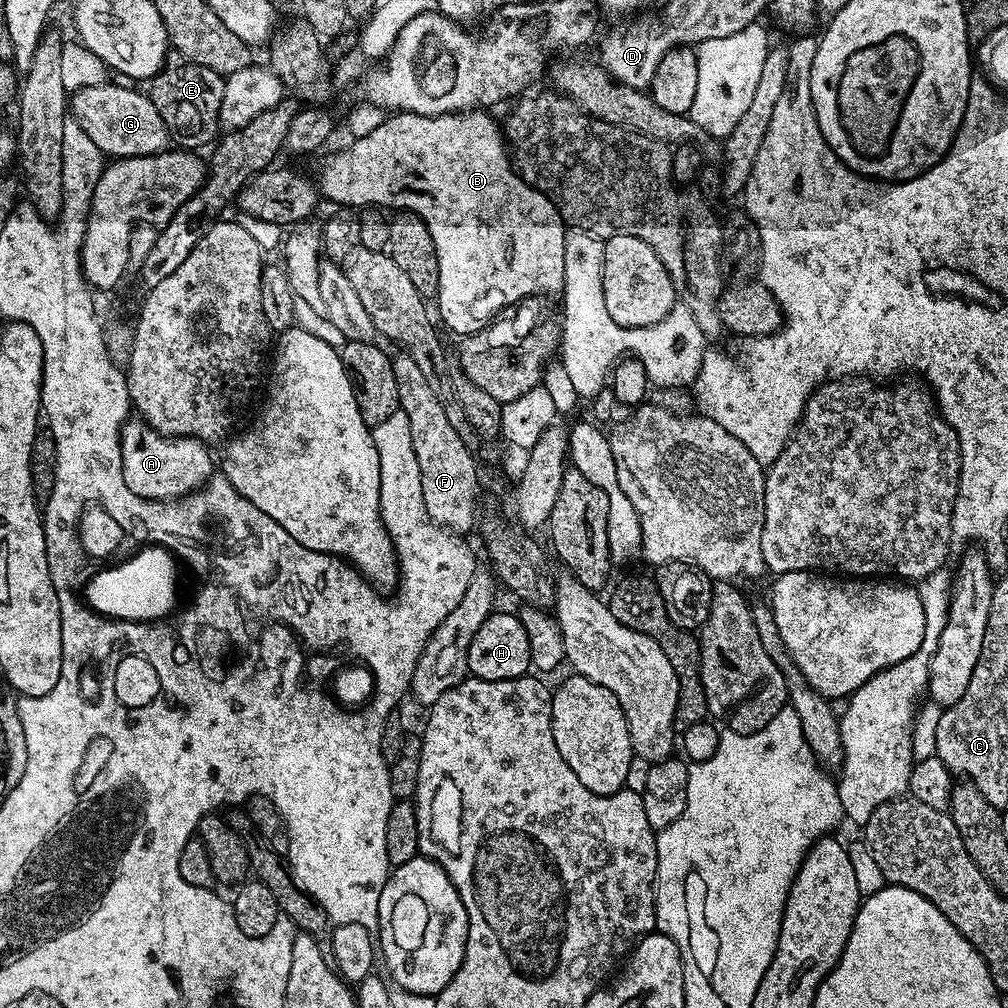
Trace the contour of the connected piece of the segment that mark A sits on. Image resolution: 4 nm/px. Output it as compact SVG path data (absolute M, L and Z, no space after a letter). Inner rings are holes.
M135 419L120 431L122 450L122 478L125 486L141 500L176 502L189 494L203 489L213 475L209 445L188 436L164 436L145 422Z

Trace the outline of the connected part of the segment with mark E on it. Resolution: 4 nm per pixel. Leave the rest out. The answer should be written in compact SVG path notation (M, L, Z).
M185 62L165 63L150 81L150 95L162 122L168 127L171 139L181 149L200 150L203 144L211 145L217 139L220 123L220 107L224 93L225 77L206 66Z

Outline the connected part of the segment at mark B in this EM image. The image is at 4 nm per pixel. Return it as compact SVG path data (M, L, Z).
M473 110L470 112L451 112L450 114L442 114L441 116L423 116L422 114L414 114L413 112L398 112L389 115L383 122L380 123L380 125L378 125L377 128L370 130L370 134L355 137L355 139L351 141L352 145L350 145L349 148L344 148L341 150L341 152L334 153L333 156L330 157L329 160L321 166L320 180L318 176L319 195L323 197L323 199L325 196L326 199L333 200L333 205L347 206L353 210L363 210L369 206L383 206L385 209L393 207L392 209L412 212L418 218L422 218L422 222L426 222L426 226L430 230L430 238L434 238L434 250L438 254L438 294L436 295L434 304L435 307L440 307L440 316L442 319L444 319L445 326L448 327L450 331L457 332L457 337L460 338L469 336L471 332L482 330L484 327L486 327L487 324L491 324L493 320L497 319L501 313L519 304L520 301L527 300L529 298L536 298L541 294L548 294L544 292L559 293L564 286L564 271L566 270L566 250L564 249L564 233L566 231L566 225L564 223L564 219L560 217L558 210L554 206L554 202L550 202L550 198L546 198L541 194L541 192L534 190L520 176L519 171L517 171L517 169L514 167L513 161L510 159L510 149L505 141L501 125L499 123L495 124L495 122L492 121L488 115L489 113L484 110Z

